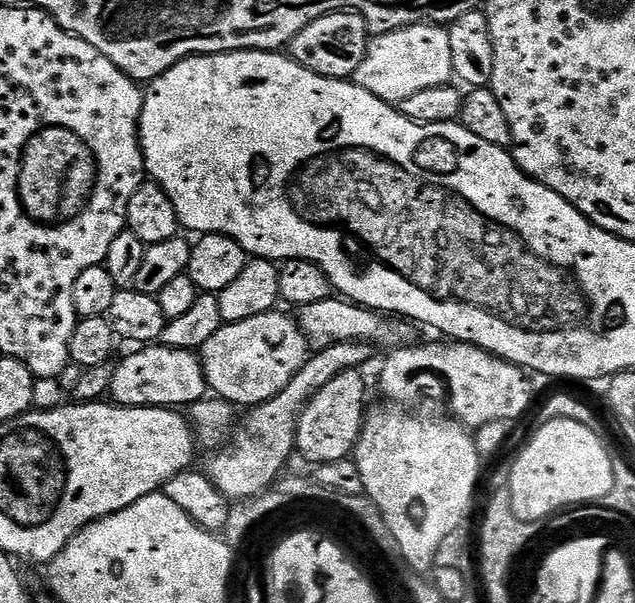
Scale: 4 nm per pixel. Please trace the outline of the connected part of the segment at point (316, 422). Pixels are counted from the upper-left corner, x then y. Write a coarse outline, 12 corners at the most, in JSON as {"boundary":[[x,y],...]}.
{"boundary":[[348,369],[297,420],[313,467],[344,461],[365,424],[365,381]]}

